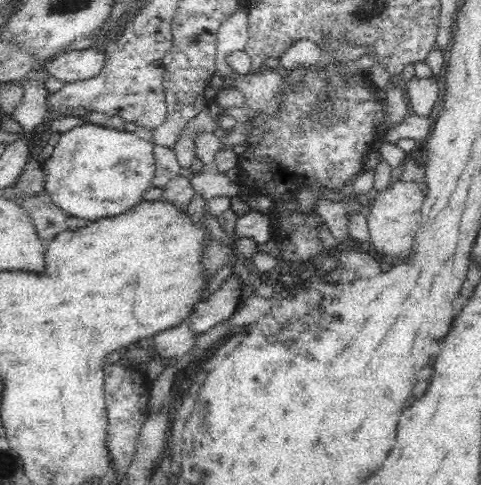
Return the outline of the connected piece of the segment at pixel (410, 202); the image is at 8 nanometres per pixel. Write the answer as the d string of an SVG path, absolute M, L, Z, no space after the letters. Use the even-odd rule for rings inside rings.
M398 180L378 192L373 209L368 213L368 229L370 232L371 251L377 251L391 258L407 258L412 252L415 232L420 228L421 207L426 197L425 191L415 182Z

